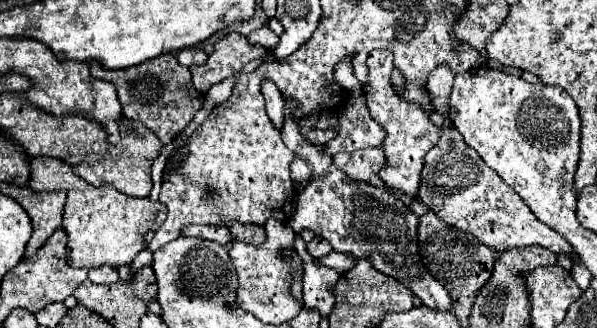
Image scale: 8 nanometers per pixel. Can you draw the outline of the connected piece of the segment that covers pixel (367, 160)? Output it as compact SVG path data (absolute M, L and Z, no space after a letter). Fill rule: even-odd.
M376 146L376 148L364 148L364 150L356 150L356 152L340 152L338 156L332 156L332 162L334 166L338 166L338 170L346 172L352 180L362 180L362 182L368 182L368 184L374 184L376 188L388 188L390 194L398 196L398 200L406 202L408 206L414 202L414 198L406 196L404 192L398 192L390 186L386 186L378 172L386 166L386 154L384 154L384 148L382 146Z

